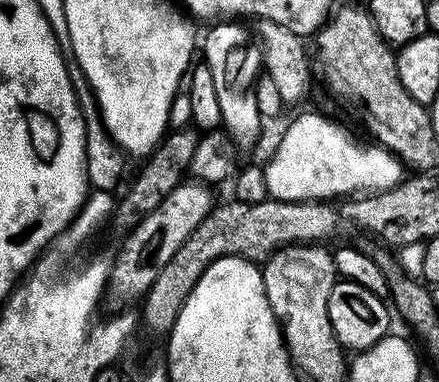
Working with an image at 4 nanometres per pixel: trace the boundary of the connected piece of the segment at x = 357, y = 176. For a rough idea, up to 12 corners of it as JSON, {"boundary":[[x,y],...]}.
{"boundary":[[320,114],[263,163],[268,198],[336,200],[399,185],[402,161]]}

